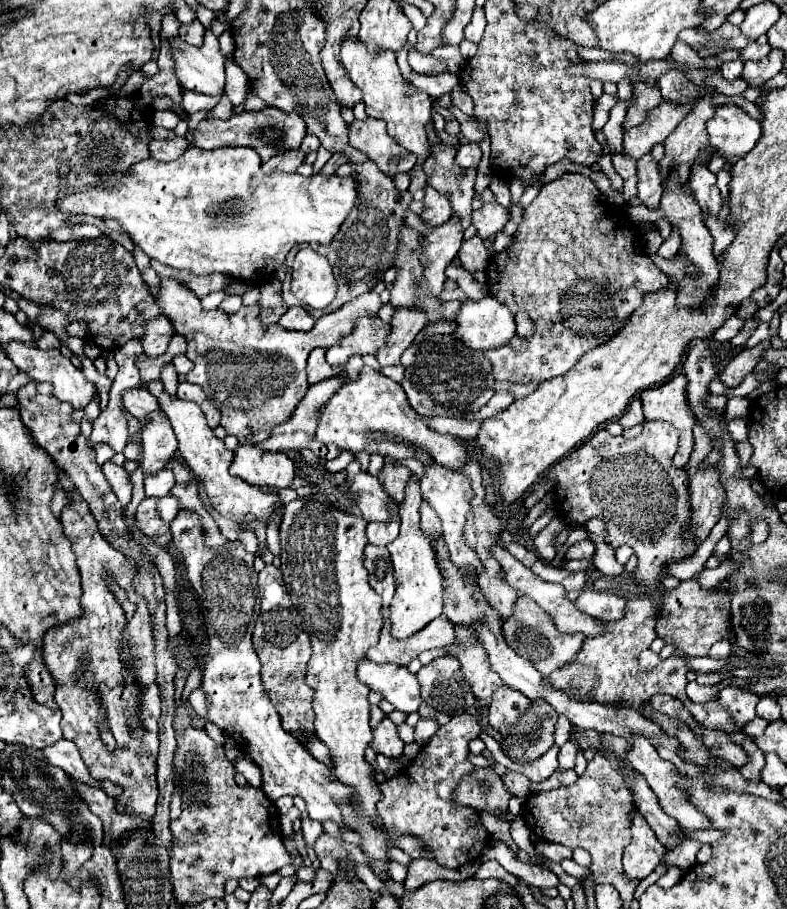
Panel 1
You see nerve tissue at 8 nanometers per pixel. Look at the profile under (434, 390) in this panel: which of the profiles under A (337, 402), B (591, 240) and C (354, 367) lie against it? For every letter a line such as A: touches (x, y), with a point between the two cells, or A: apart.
A: touches (411, 405)
B: touches (491, 364)
C: apart

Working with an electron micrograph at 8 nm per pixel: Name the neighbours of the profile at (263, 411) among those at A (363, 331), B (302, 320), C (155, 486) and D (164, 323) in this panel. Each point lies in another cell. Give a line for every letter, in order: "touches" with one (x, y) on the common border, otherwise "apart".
A: touches (352, 330)
B: touches (296, 330)
C: apart
D: touches (170, 321)

